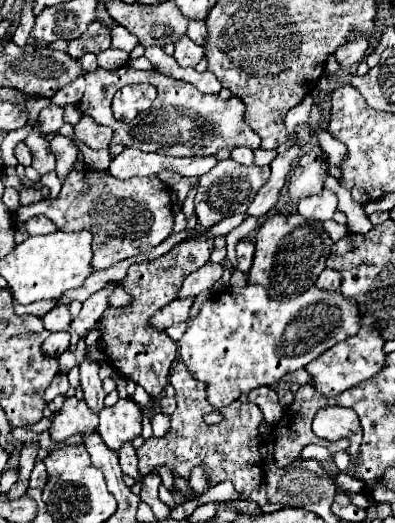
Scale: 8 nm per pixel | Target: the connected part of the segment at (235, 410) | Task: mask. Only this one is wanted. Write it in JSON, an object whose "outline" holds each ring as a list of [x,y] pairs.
{"outline":[[[177,362],[173,366],[173,372],[169,376],[171,386],[175,388],[177,396],[177,410],[171,414],[171,428],[167,436],[163,438],[149,438],[139,450],[139,470],[141,474],[153,472],[159,464],[167,466],[171,472],[189,478],[193,466],[203,464],[207,478],[211,480],[211,486],[231,480],[235,484],[235,490],[247,498],[253,490],[259,488],[263,482],[263,460],[259,456],[259,444],[261,436],[257,432],[257,426],[263,422],[263,414],[253,402],[233,402],[231,406],[223,408],[225,420],[217,426],[209,426],[203,422],[203,416],[211,412],[211,404],[207,402],[205,384],[195,380],[185,364]]]}

